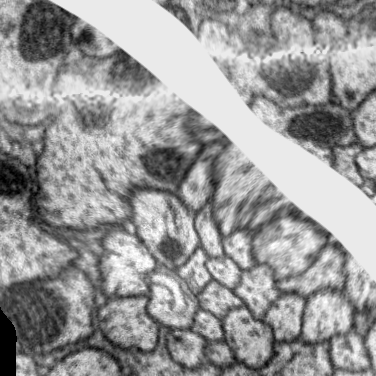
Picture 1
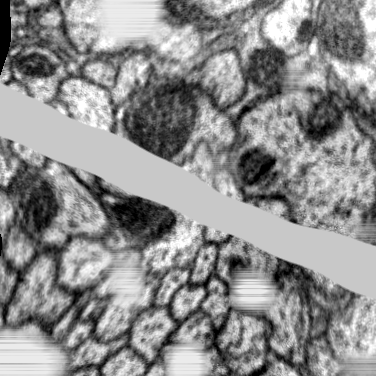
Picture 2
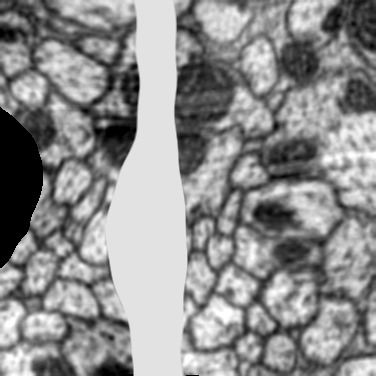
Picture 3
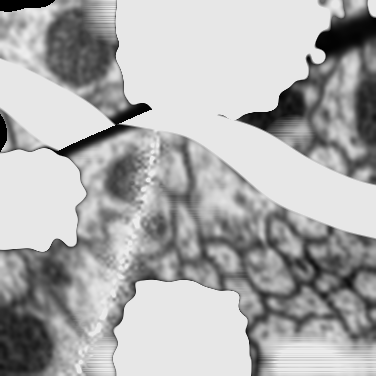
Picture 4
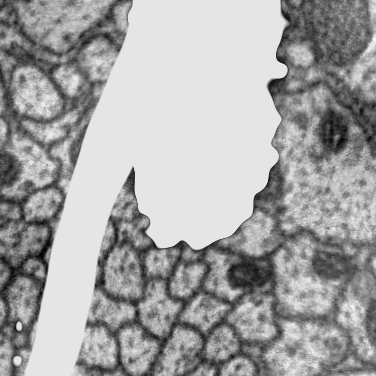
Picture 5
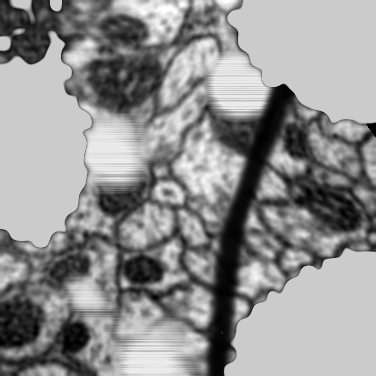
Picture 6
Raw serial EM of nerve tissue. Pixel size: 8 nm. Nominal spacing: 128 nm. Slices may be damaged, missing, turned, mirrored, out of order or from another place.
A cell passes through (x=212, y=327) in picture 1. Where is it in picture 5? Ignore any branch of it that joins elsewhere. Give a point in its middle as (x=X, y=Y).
(x=220, y=344)

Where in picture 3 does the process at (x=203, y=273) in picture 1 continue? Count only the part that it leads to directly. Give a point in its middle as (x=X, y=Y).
(x=254, y=252)

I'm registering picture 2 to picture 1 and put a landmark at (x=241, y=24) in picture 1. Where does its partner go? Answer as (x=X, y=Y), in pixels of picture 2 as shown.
(x=185, y=61)

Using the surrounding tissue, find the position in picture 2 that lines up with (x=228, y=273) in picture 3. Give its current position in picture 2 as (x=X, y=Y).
(x=196, y=323)

